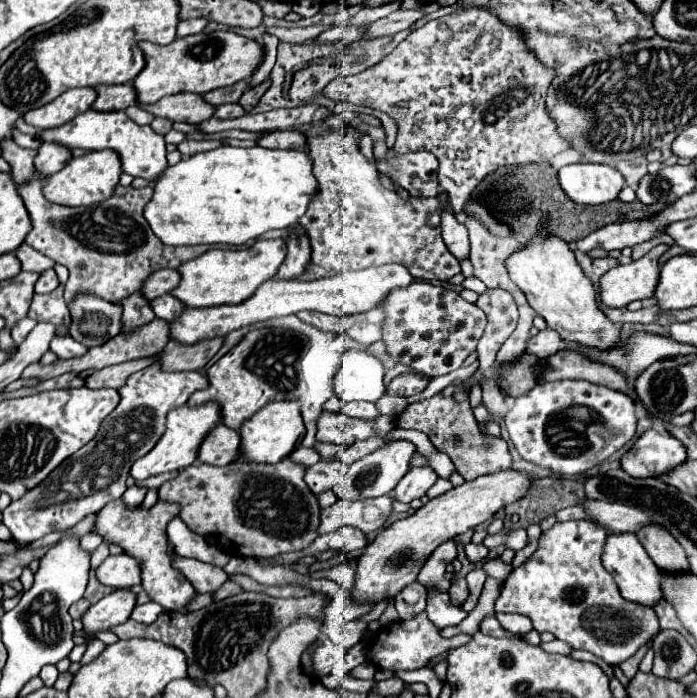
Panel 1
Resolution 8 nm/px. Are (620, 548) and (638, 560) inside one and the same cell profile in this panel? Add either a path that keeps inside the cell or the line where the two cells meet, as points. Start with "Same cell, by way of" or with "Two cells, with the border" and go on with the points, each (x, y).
Same cell, by way of (634, 549)

